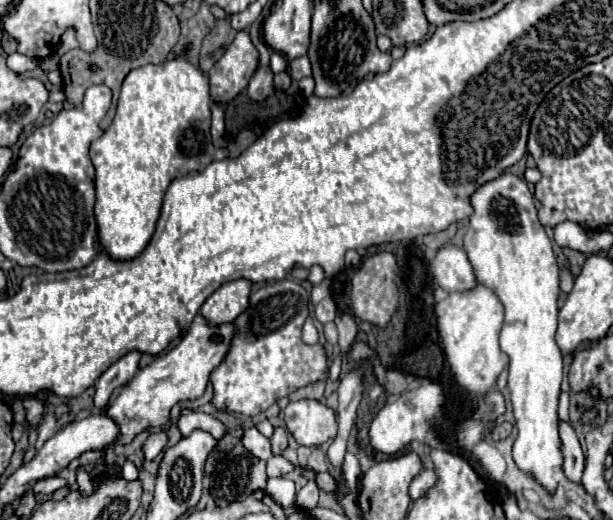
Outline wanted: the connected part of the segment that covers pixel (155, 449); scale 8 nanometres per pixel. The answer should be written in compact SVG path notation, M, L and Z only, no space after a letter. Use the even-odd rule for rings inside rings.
M162 432L160 434L160 440L150 440L150 436L144 440L144 444L142 444L142 454L144 454L144 460L146 462L150 462L150 460L154 460L162 450L164 450L164 446L168 444L168 438L166 438L166 432Z

